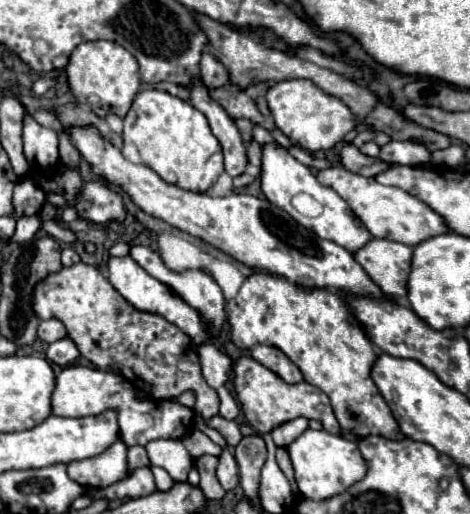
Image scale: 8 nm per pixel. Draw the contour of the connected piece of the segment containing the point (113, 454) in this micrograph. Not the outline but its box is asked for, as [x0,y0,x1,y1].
[67,440,127,490]

